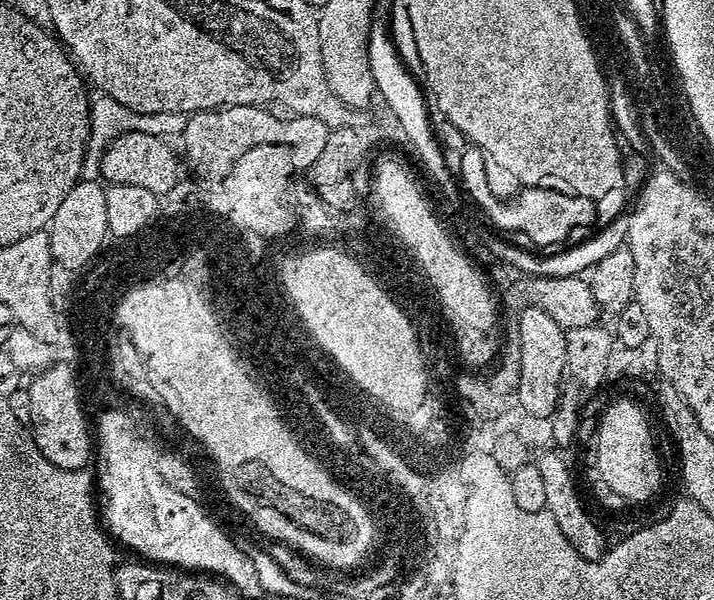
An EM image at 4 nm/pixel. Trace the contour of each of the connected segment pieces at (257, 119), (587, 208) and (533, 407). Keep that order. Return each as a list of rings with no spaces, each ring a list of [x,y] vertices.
[[[229,104],[222,108],[208,108],[204,112],[191,113],[182,135],[182,141],[184,141],[182,149],[190,156],[190,168],[194,176],[208,176],[210,170],[228,172],[228,164],[232,164],[232,160],[236,160],[236,156],[241,156],[240,152],[244,152],[244,148],[252,152],[254,150],[254,142],[258,142],[258,150],[268,150],[271,144],[277,144],[277,149],[280,150],[288,149],[291,151],[296,148],[296,160],[300,160],[300,164],[306,164],[311,168],[308,160],[311,160],[312,163],[318,162],[318,158],[326,146],[326,138],[329,131],[326,122],[318,122],[318,118],[295,114],[288,120],[286,118],[273,118],[270,114],[266,114],[263,106]]]
[[[467,145],[465,149],[460,156],[458,166],[456,165],[459,185],[463,191],[464,189],[466,190],[473,202],[480,207],[486,215],[494,218],[492,224],[495,229],[500,228],[508,232],[518,230],[521,235],[526,236],[530,232],[531,223],[533,222],[537,222],[538,224],[539,222],[556,224],[556,241],[560,244],[567,241],[572,231],[588,225],[591,227],[595,223],[595,201],[568,195],[560,189],[553,187],[524,188],[519,194],[509,199],[497,198],[492,190],[490,190],[490,186],[488,186],[482,152],[480,152],[477,146]]]
[[[528,306],[523,309],[520,321],[516,324],[516,332],[520,335],[518,355],[521,358],[521,377],[518,380],[517,398],[519,407],[532,416],[551,417],[560,401],[562,387],[560,383],[566,380],[566,338],[565,329],[550,318],[543,310]]]

